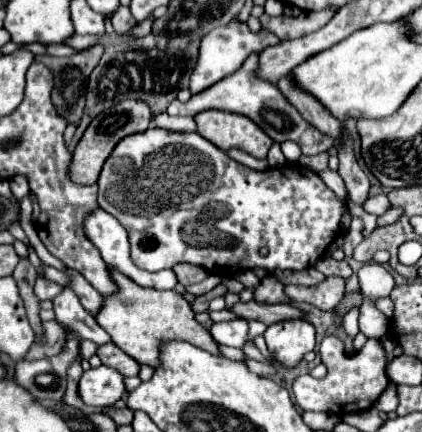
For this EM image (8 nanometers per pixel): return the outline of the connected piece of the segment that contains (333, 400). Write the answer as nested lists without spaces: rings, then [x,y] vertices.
[[[327,336],[321,342],[321,360],[327,366],[327,376],[317,380],[313,376],[299,376],[293,382],[293,394],[301,410],[309,412],[329,412],[343,416],[345,408],[349,410],[367,410],[371,408],[379,394],[383,392],[383,374],[385,374],[385,346],[377,338],[369,338],[361,352],[347,354],[343,352],[343,342],[337,336]]]

